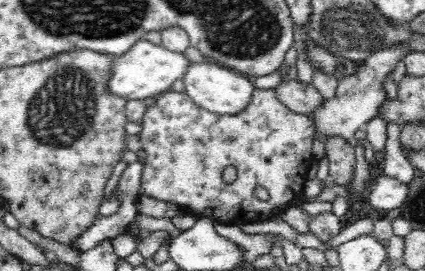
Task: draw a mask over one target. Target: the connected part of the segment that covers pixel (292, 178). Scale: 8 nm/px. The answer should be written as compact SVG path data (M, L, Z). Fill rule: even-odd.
M255 88L253 91L251 102L245 111L237 113L237 115L221 115L216 113L211 113L206 109L196 105L187 95L186 92L175 92L175 91L165 91L161 93L159 97L156 97L156 103L153 106L147 107L143 119L141 119L142 130L138 135L142 143L142 150L145 156L141 156L141 161L144 164L143 175L141 175L141 192L144 195L153 197L153 199L158 199L161 201L169 201L171 203L176 203L187 209L186 213L195 216L195 218L209 218L213 220L213 223L229 223L229 225L243 225L244 223L251 223L254 221L263 221L273 217L273 215L279 215L279 206L283 209L289 205L296 204L300 201L303 193L303 185L308 180L308 169L310 165L317 161L313 157L313 151L311 146L313 145L313 140L315 139L315 124L309 116L301 115L300 113L295 113L291 111L287 106L285 106L277 98L275 93L275 88L272 89L259 89ZM227 167L235 167L237 171L237 179L233 183L226 183L223 180L223 171ZM257 187L263 187L267 189L269 193L269 200L261 200L259 197L255 196L255 189Z

